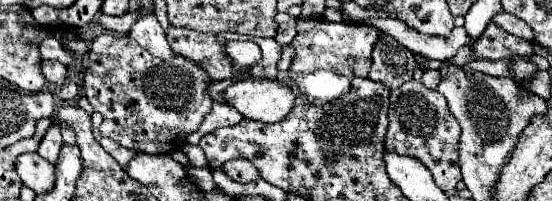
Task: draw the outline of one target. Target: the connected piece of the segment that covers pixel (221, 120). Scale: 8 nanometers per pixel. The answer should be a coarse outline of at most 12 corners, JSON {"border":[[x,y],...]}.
{"border":[[214,102],[200,128],[188,136],[198,144],[202,136],[222,126],[238,124],[242,116],[230,104]]}

